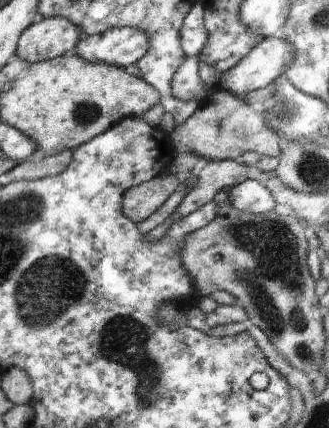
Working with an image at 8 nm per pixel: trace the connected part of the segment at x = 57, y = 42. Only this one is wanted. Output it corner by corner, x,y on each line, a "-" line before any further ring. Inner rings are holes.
44,18
26,28
17,44
17,57
30,63
51,60
74,49
82,33
66,18

